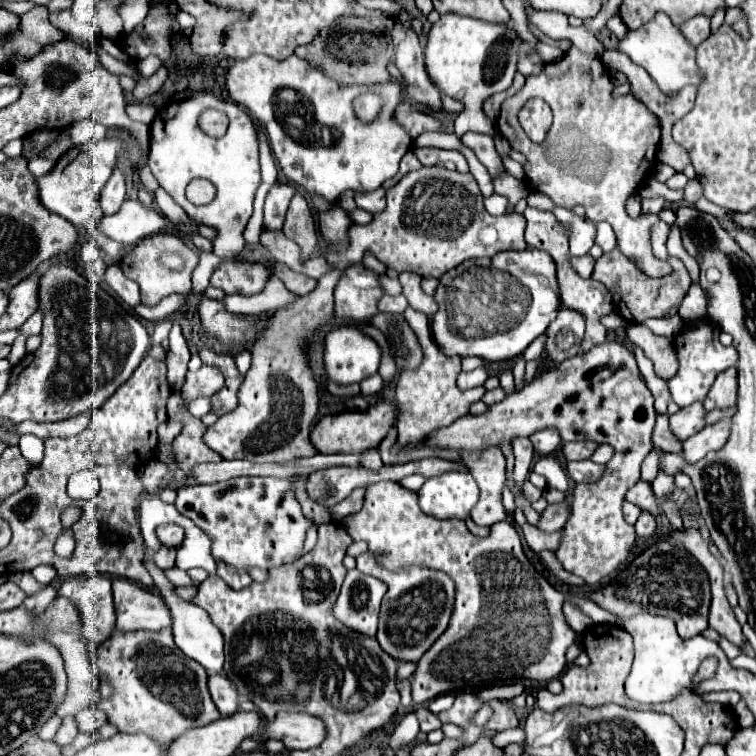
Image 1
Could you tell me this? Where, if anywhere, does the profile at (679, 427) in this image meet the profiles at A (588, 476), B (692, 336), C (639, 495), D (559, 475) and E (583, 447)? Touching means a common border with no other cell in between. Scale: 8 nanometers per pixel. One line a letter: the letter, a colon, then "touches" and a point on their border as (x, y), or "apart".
A: apart
B: touches (692, 404)
C: apart
D: apart
E: apart

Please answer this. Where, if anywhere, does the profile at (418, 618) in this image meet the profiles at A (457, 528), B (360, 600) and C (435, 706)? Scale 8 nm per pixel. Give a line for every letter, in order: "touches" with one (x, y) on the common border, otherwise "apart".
A: touches (429, 568)
B: touches (383, 595)
C: apart

